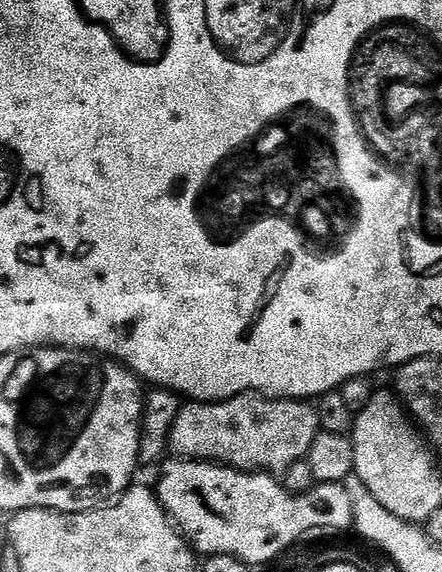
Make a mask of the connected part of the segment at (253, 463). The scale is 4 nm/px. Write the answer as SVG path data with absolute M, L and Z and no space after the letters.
M240 394L222 402L186 401L175 428L171 428L169 450L178 458L216 462L232 470L280 475L291 464L308 459L311 444L321 430L316 405L292 398L267 398L264 394Z

